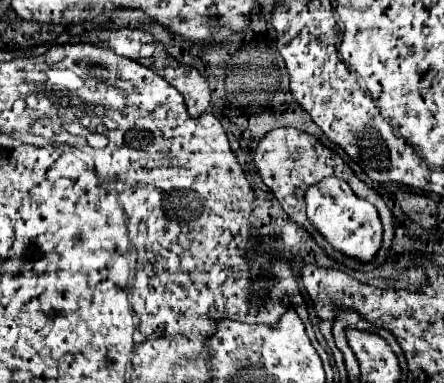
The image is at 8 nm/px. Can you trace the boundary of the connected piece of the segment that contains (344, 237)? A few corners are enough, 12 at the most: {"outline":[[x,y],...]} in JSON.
{"outline":[[340,178],[306,192],[308,220],[336,250],[370,262],[382,222]]}

